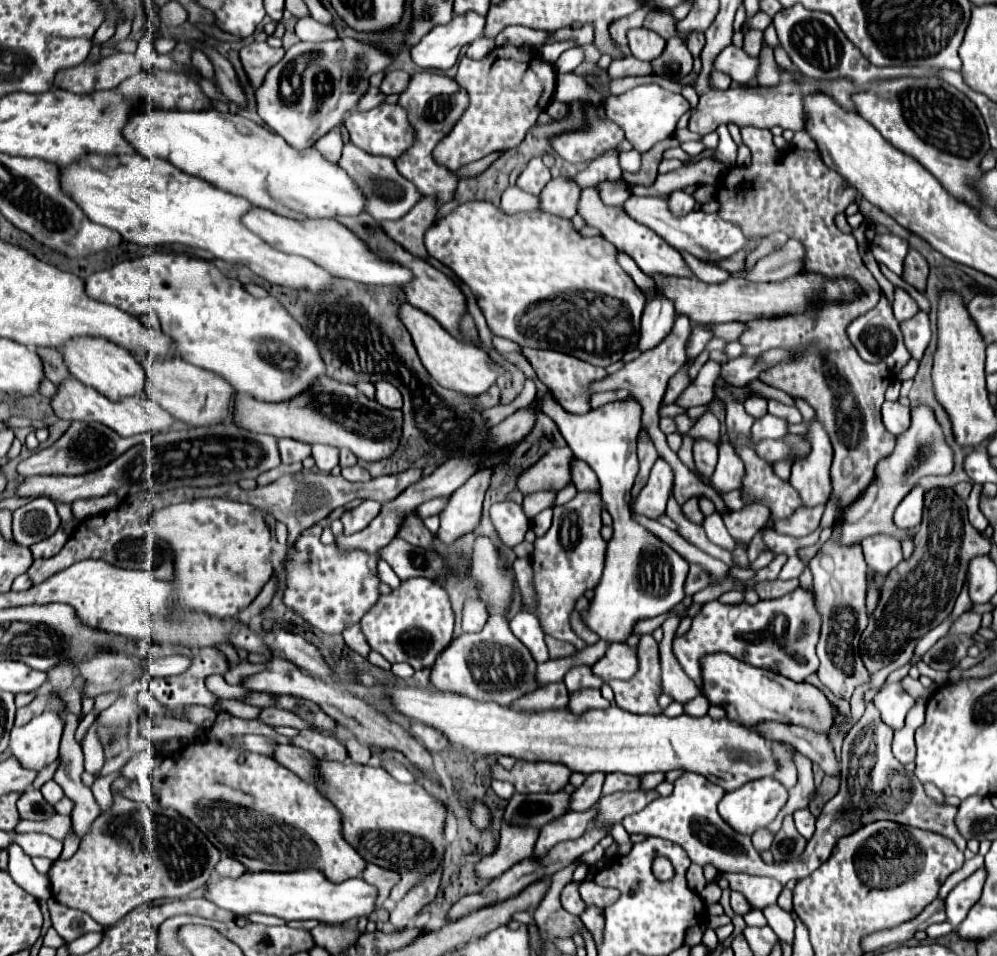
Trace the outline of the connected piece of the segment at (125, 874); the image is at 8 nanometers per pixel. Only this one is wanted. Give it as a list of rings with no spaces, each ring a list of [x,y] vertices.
[[[115,795],[113,809],[95,819],[77,853],[67,861],[55,861],[47,875],[53,897],[59,903],[85,911],[99,925],[109,927],[143,903],[179,899],[201,889],[217,863],[217,847],[177,811],[153,811],[145,803]]]

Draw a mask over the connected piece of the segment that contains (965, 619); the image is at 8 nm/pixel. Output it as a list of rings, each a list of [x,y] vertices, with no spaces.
[[[969,611],[969,613],[961,615],[961,617],[953,623],[951,631],[953,631],[953,633],[977,633],[979,627],[981,627],[981,613]]]

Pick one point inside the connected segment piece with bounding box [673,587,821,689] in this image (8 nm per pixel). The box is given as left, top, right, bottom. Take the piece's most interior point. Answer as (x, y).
(781, 634)

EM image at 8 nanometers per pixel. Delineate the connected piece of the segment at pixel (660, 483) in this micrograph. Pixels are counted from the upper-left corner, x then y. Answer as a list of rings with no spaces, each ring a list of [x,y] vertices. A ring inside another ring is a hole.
[[[659,457],[650,471],[647,484],[633,503],[633,511],[639,511],[645,517],[657,519],[661,513],[665,513],[667,501],[673,489],[673,481],[675,481],[675,475],[671,465],[663,457]]]

